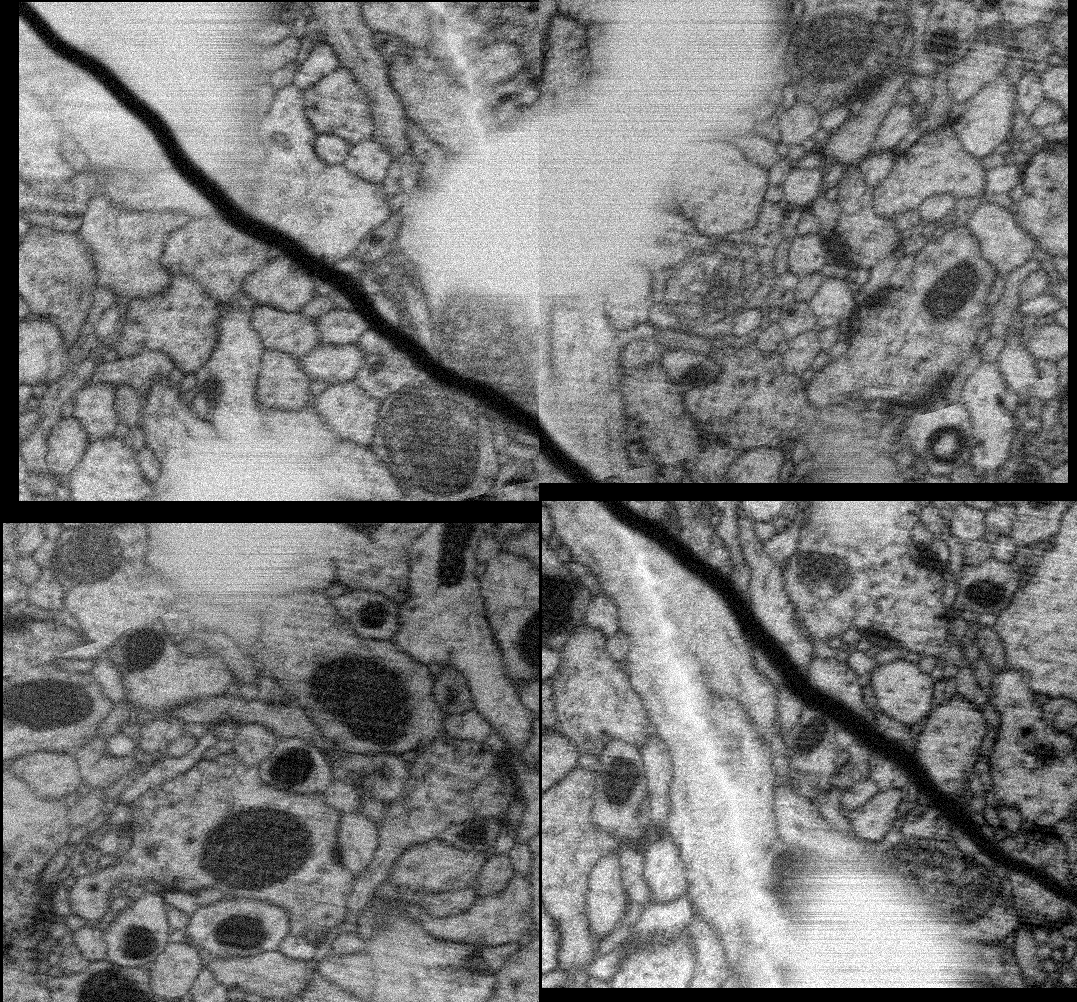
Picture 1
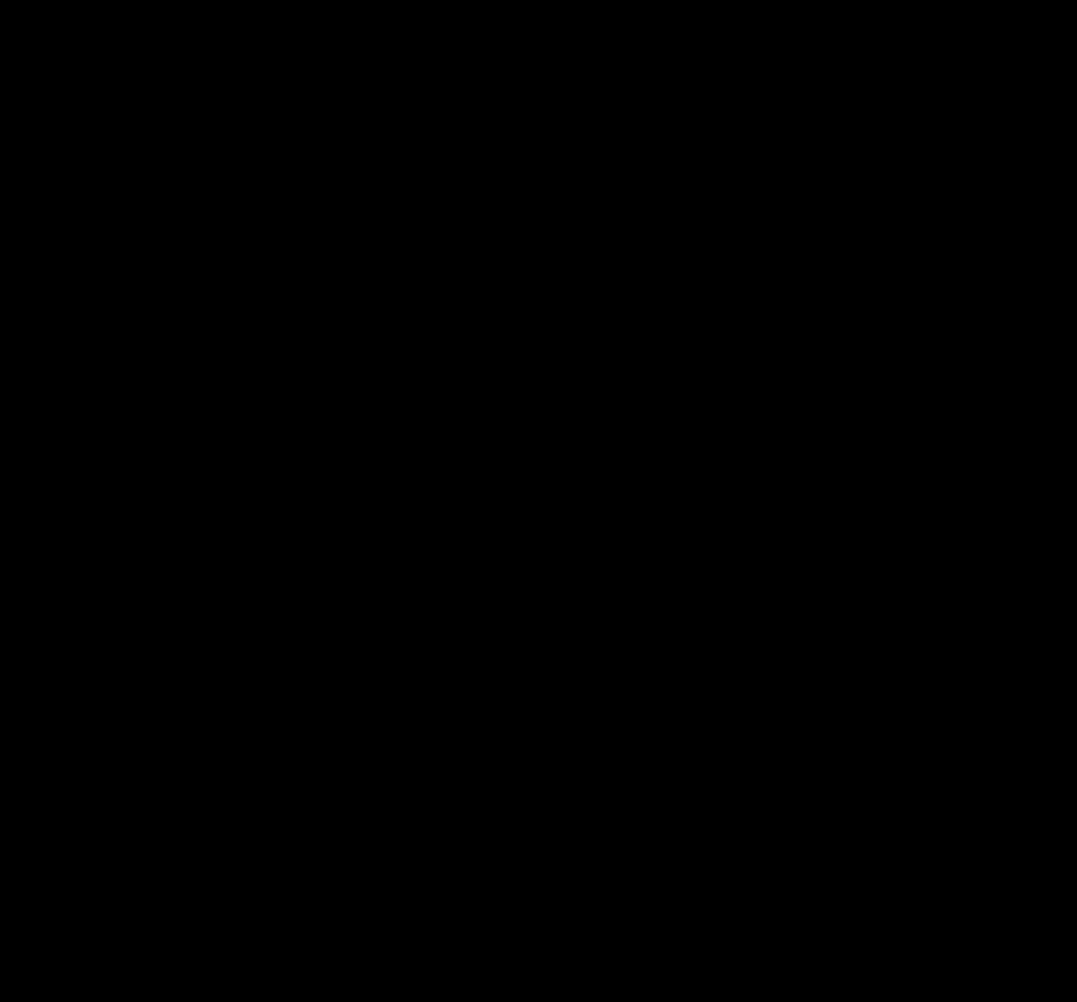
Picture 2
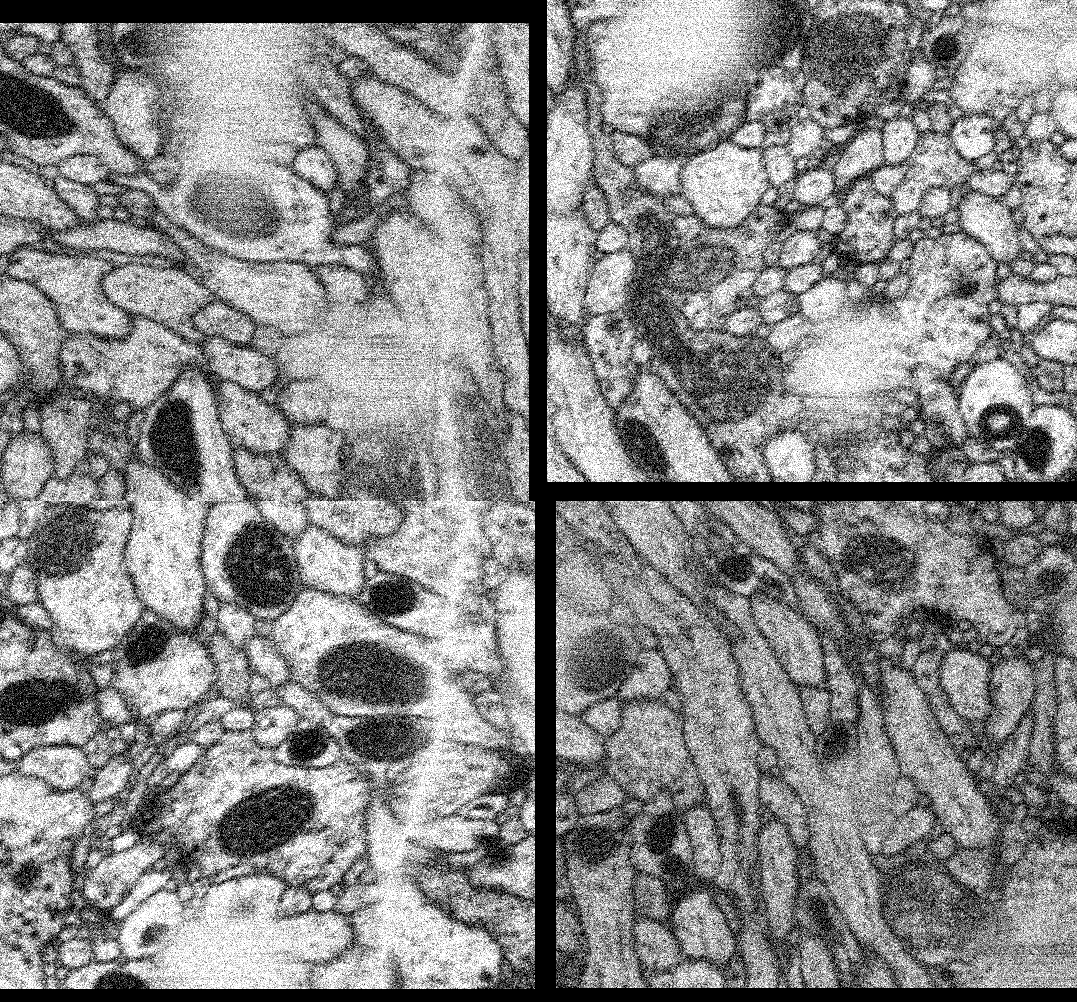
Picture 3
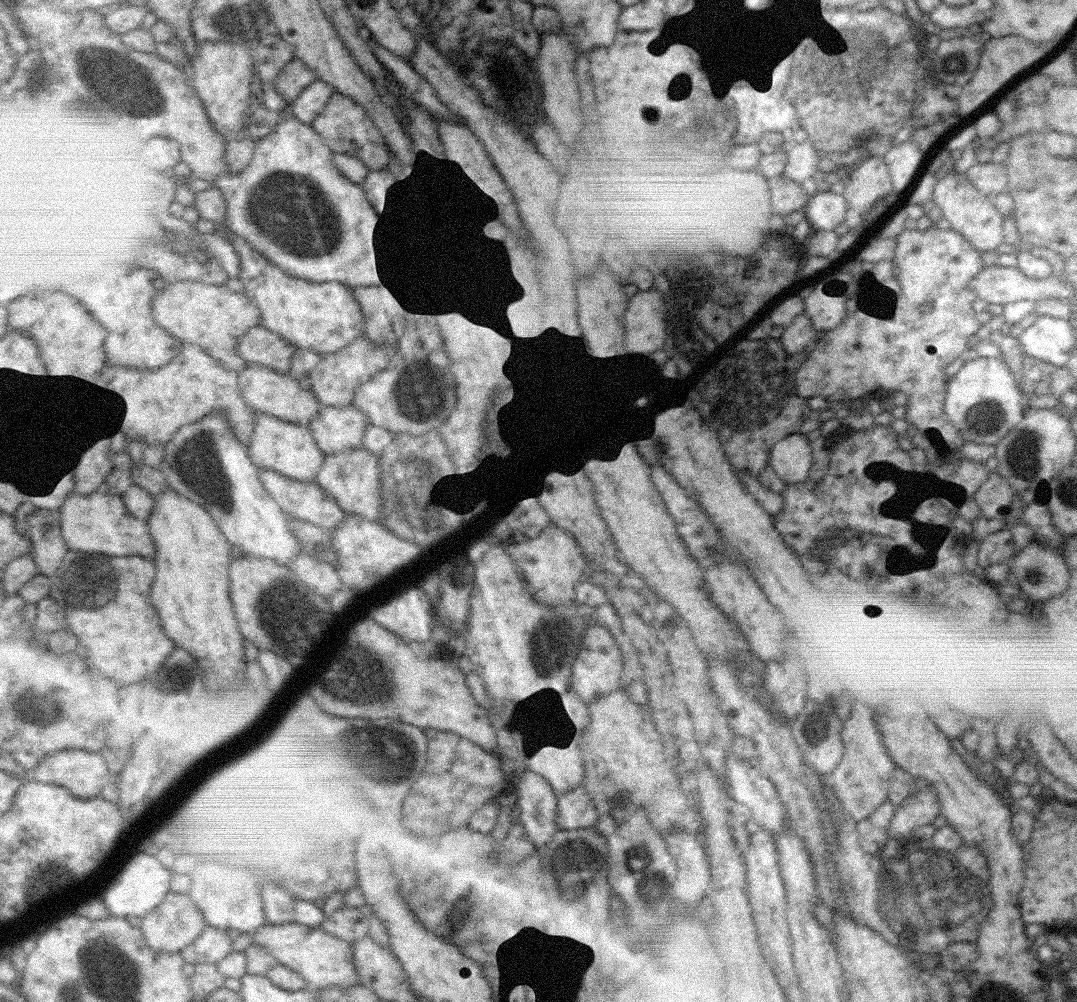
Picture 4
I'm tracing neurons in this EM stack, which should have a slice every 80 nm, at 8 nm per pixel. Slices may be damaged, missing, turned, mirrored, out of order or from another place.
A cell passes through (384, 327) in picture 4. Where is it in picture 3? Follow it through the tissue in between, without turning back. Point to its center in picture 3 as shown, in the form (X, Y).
(346, 290)

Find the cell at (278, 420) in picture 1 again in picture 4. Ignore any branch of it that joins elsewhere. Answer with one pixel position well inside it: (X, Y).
(307, 501)

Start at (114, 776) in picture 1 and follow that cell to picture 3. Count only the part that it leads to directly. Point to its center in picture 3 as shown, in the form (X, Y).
(103, 746)

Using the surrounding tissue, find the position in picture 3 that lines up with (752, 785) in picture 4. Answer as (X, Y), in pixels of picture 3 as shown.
(774, 787)

